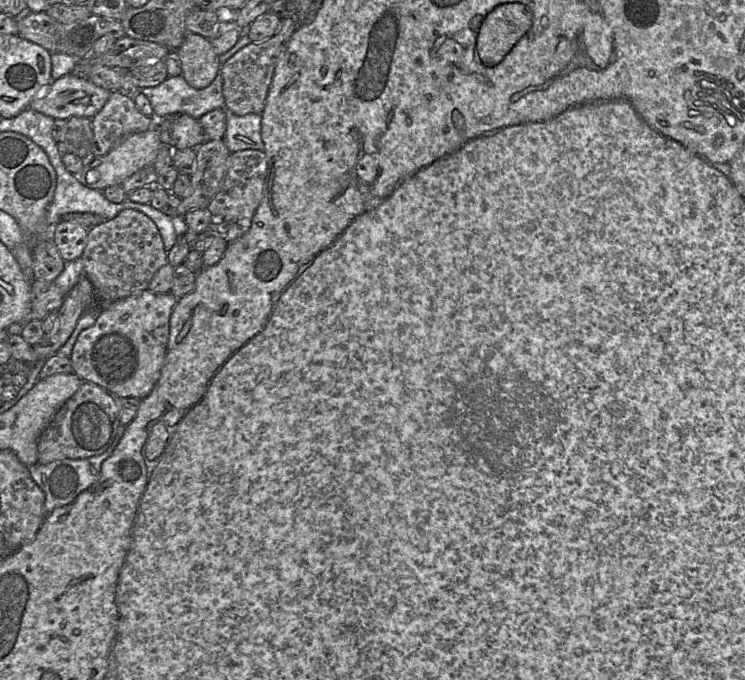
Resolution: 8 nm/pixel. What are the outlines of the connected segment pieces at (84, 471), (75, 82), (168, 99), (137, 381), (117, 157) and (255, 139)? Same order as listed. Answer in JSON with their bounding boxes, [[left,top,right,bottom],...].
[[28,425,126,513],[30,74,111,119],[138,74,224,119],[70,289,177,398],[74,121,162,191],[222,112,263,153]]

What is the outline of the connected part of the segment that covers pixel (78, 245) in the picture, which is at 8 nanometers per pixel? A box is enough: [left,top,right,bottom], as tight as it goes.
[51,220,88,262]

